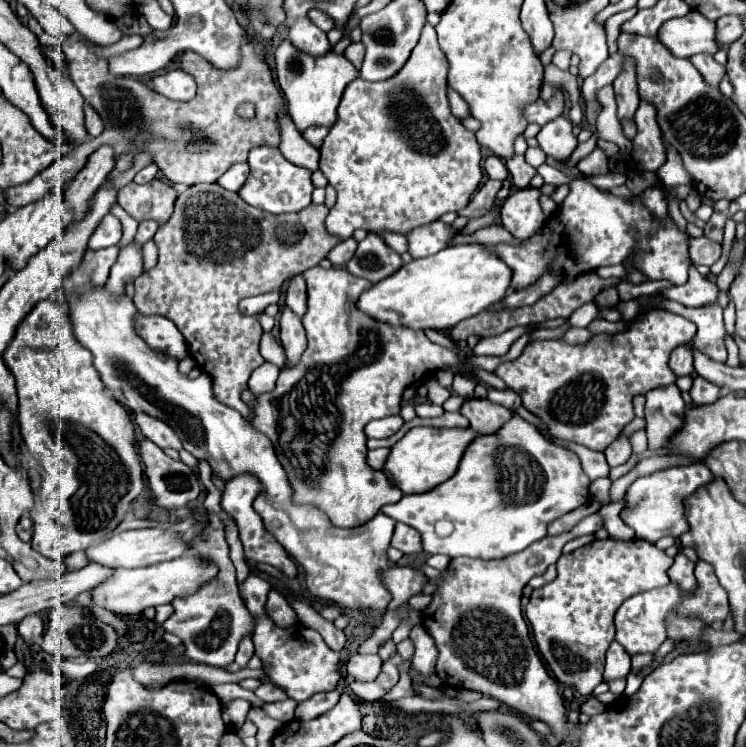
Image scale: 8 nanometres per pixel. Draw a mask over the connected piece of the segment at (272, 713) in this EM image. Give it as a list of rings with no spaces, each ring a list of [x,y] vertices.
[[[286,699],[286,701],[278,701],[278,703],[268,703],[268,705],[262,705],[262,709],[266,711],[268,717],[272,719],[278,719],[280,723],[288,723],[294,719],[294,709],[296,709],[296,701],[292,699]]]

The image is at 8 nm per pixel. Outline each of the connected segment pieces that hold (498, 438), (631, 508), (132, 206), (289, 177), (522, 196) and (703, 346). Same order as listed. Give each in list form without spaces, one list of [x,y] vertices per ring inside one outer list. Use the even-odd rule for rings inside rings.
[[[490,389],[488,391],[488,399],[492,403],[504,405],[506,409],[512,409],[512,419],[508,423],[504,423],[504,427],[500,427],[498,433],[478,435],[468,445],[468,451],[464,451],[464,457],[462,457],[462,461],[458,465],[458,471],[448,481],[444,481],[442,485],[434,487],[428,493],[422,493],[422,495],[404,495],[398,503],[382,507],[382,513],[386,513],[388,517],[392,517],[394,521],[400,521],[400,523],[406,523],[406,525],[414,527],[422,535],[422,547],[424,547],[424,551],[430,553],[430,555],[440,553],[440,555],[448,555],[450,559],[454,559],[454,557],[502,559],[502,557],[514,555],[518,551],[524,551],[534,541],[546,537],[548,523],[552,523],[554,519],[562,517],[564,513],[574,511],[576,507],[580,507],[580,505],[584,505],[588,501],[588,485],[590,485],[590,479],[594,481],[598,477],[608,477],[608,469],[610,467],[606,463],[604,453],[590,451],[588,447],[582,447],[582,445],[572,443],[572,441],[562,441],[562,439],[556,439],[556,437],[550,439],[554,443],[552,445],[540,433],[540,431],[547,429],[546,425],[523,406],[520,406],[522,405],[520,395],[516,395],[512,389],[504,389],[504,391]],[[500,445],[518,449],[518,453],[522,457],[520,459],[520,471],[516,471],[516,479],[510,479],[510,495],[502,495],[500,489],[498,489],[498,469],[496,469],[494,455],[496,455],[496,449]],[[440,521],[448,521],[452,525],[452,533],[450,535],[444,535],[444,537],[438,535],[436,523],[440,523]]]
[[[692,463],[692,465],[682,465],[682,467],[670,467],[670,469],[664,469],[664,471],[656,471],[652,475],[646,475],[646,477],[640,477],[636,479],[628,491],[626,491],[626,505],[622,509],[622,521],[634,529],[636,537],[638,539],[646,539],[650,543],[656,543],[660,537],[664,535],[670,535],[670,537],[680,537],[682,533],[688,531],[688,523],[686,523],[686,517],[684,517],[684,503],[682,499],[686,495],[692,495],[698,487],[706,485],[708,481],[712,481],[712,473],[710,469],[706,467],[706,463]]]
[[[150,181],[144,185],[128,183],[120,189],[118,203],[136,221],[152,219],[158,225],[164,225],[164,221],[172,217],[176,197],[178,193],[174,187],[164,181]]]
[[[256,145],[248,155],[248,165],[250,165],[250,175],[238,191],[238,195],[248,205],[254,205],[256,209],[278,215],[278,213],[296,213],[296,211],[300,211],[312,203],[312,199],[310,199],[310,195],[314,191],[314,185],[310,181],[312,171],[290,163],[280,153],[278,147]]]
[[[526,187],[516,189],[502,203],[502,227],[508,229],[516,239],[526,239],[536,233],[544,223],[546,215],[540,209],[540,191]]]
[[[662,301],[660,307],[682,315],[684,319],[692,321],[698,327],[698,333],[694,337],[694,347],[698,351],[702,351],[704,355],[708,355],[714,361],[724,363],[726,361],[726,347],[724,347],[724,321],[722,321],[722,307],[718,303],[714,305],[706,305],[706,307],[684,307],[676,301]]]

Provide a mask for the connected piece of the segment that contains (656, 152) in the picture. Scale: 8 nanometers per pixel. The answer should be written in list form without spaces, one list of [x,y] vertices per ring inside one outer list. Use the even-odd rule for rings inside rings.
[[[640,101],[640,107],[634,117],[638,133],[634,137],[632,157],[642,171],[656,171],[666,163],[666,149],[662,143],[662,131],[656,123],[656,109],[648,101]]]

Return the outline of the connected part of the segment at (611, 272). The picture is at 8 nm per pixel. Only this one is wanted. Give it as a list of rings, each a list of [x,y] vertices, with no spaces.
[[[622,264],[599,267],[596,274],[602,278],[618,277],[624,279],[626,276],[626,268]]]

